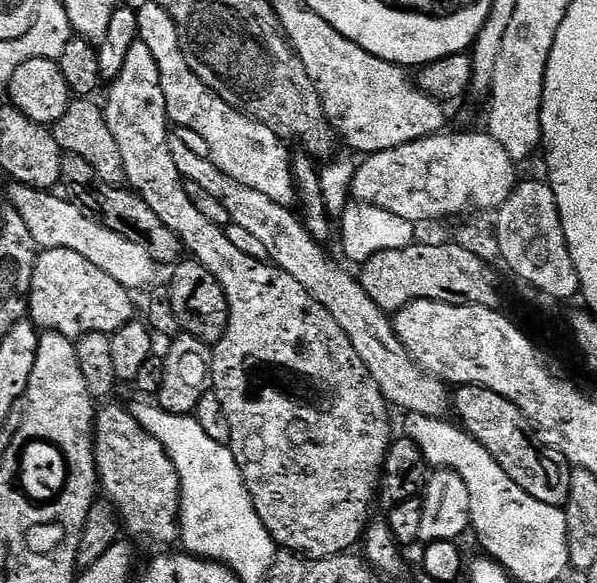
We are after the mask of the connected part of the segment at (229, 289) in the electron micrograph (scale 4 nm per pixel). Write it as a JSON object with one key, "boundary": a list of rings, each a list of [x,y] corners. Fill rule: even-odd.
{"boundary":[[[137,40],[133,43],[133,47],[129,47],[129,55],[125,58],[125,67],[121,67],[121,75],[117,75],[114,81],[106,86],[106,89],[107,101],[105,100],[103,105],[103,114],[109,123],[109,131],[113,131],[113,139],[117,139],[121,160],[125,163],[126,184],[134,189],[141,199],[145,199],[145,203],[149,203],[153,215],[157,215],[157,219],[161,219],[161,223],[165,223],[165,227],[169,227],[169,231],[173,231],[173,235],[181,239],[184,250],[194,260],[200,261],[205,271],[210,271],[213,279],[217,279],[217,283],[221,283],[225,291],[225,299],[229,303],[229,323],[225,335],[213,346],[210,388],[217,395],[217,399],[221,399],[221,407],[225,407],[225,419],[229,419],[229,431],[231,432],[229,448],[237,459],[237,463],[243,467],[243,478],[247,484],[247,490],[253,499],[253,507],[257,507],[257,515],[261,515],[261,523],[265,523],[265,531],[269,531],[269,535],[275,540],[280,550],[298,553],[312,562],[323,561],[327,557],[337,557],[354,550],[351,548],[354,545],[356,548],[362,542],[367,526],[373,520],[371,508],[375,505],[375,496],[378,498],[381,493],[383,464],[393,440],[390,413],[392,410],[389,408],[385,395],[382,394],[381,387],[377,385],[377,380],[361,361],[360,355],[357,355],[357,351],[353,349],[348,335],[345,335],[345,331],[337,325],[337,320],[333,319],[329,311],[317,303],[316,299],[313,299],[310,293],[305,291],[296,279],[293,279],[293,276],[286,274],[275,264],[253,259],[239,248],[233,247],[232,243],[229,243],[224,226],[209,223],[209,219],[205,219],[205,215],[201,215],[201,211],[193,207],[193,199],[189,199],[183,176],[177,171],[173,163],[173,155],[167,146],[169,118],[165,91],[161,91],[161,71],[157,71],[157,59],[153,59],[153,51],[149,51],[149,47],[145,47],[143,41]]]}

